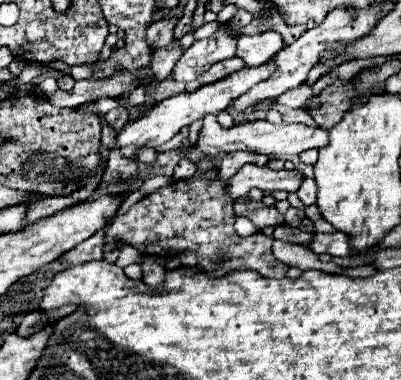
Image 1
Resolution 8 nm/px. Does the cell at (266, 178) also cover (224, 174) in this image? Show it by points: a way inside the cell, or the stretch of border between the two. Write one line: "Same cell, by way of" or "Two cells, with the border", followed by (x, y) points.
Two cells, with the border (228, 181), (229, 178), (231, 178), (231, 176), (234, 176), (243, 166), (245, 166), (245, 164), (257, 164), (257, 166), (267, 165)

